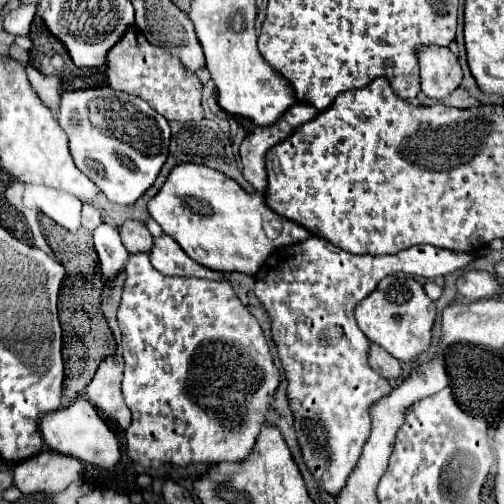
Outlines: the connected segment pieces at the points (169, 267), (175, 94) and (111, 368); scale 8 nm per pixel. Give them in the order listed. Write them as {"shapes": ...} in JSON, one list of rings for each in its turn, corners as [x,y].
{"shapes":[[[[163,235],[159,239],[155,239],[153,249],[149,253],[149,259],[153,263],[153,267],[157,271],[161,271],[163,275],[175,275],[175,277],[199,277],[199,279],[211,279],[211,281],[227,281],[225,273],[221,271],[213,271],[209,267],[199,265],[197,261],[193,261],[187,253],[183,253],[183,249],[179,247],[179,243],[169,237]]],[[[135,27],[127,29],[123,39],[109,51],[107,55],[107,79],[109,85],[117,91],[125,91],[129,95],[137,95],[151,105],[157,113],[161,113],[167,121],[201,121],[201,83],[197,75],[183,69],[177,57],[163,51],[161,47],[151,45],[141,31]]],[[[105,357],[93,381],[87,385],[87,399],[125,431],[131,425],[131,413],[121,395],[121,377],[123,361]]]]}

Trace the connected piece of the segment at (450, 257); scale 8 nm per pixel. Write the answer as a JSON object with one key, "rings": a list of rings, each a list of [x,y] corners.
{"rings":[[[313,235],[307,241],[275,251],[255,275],[255,295],[265,305],[271,317],[273,339],[277,343],[285,375],[289,379],[287,395],[291,411],[295,415],[295,429],[301,443],[303,459],[315,481],[325,487],[327,493],[339,493],[345,485],[347,475],[353,471],[361,449],[371,433],[369,407],[391,391],[389,381],[379,377],[367,363],[369,339],[359,329],[353,317],[353,309],[377,287],[379,279],[395,271],[403,271],[405,275],[413,277],[439,277],[463,269],[473,259],[475,255],[471,253],[447,253],[445,249],[435,249],[433,245],[415,245],[395,255],[381,257],[353,255]]]}

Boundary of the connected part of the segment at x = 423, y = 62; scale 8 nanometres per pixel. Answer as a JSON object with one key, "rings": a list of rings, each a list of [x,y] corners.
{"rings":[[[423,47],[423,51],[419,53],[419,65],[421,91],[435,101],[449,97],[461,85],[463,71],[459,59],[447,47]]]}

